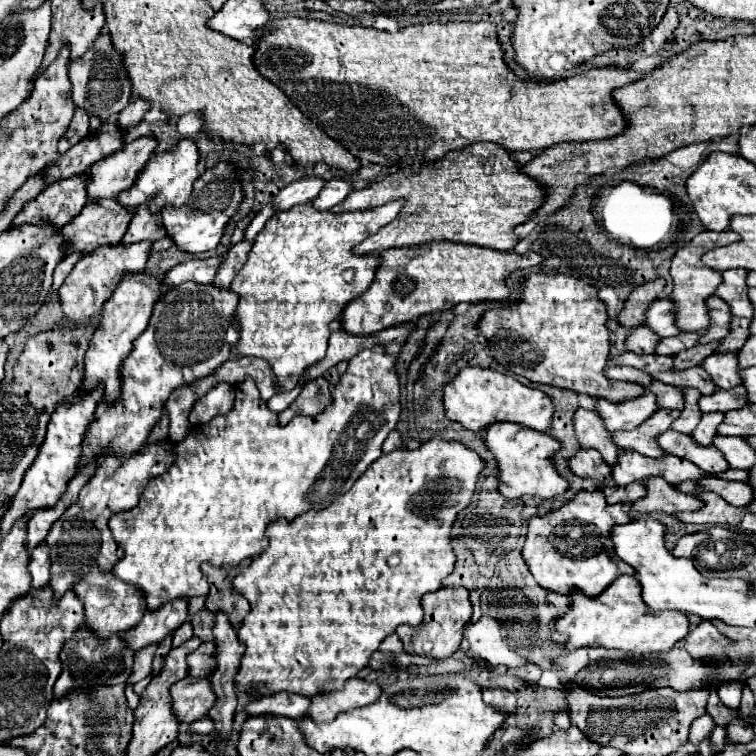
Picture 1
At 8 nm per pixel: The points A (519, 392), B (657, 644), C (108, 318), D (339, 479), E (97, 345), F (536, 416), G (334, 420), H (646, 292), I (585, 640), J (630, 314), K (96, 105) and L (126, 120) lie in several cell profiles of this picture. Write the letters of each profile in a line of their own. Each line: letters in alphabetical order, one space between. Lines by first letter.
A F
B I
C E
D G
H J
K
L

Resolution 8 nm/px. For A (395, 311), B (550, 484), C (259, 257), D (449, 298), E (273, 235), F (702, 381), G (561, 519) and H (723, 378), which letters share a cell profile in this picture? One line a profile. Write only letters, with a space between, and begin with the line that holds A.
A D
B
C E
F
G
H

